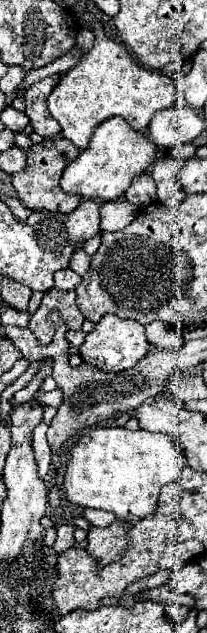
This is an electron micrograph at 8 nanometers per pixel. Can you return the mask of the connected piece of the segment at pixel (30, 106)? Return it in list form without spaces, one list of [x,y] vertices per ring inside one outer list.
[[[59,74],[47,76],[25,90],[25,114],[27,114],[33,130],[43,138],[53,138],[61,132],[59,122],[53,120],[47,110],[47,98],[53,92],[53,88],[57,86],[59,78],[61,78]]]

